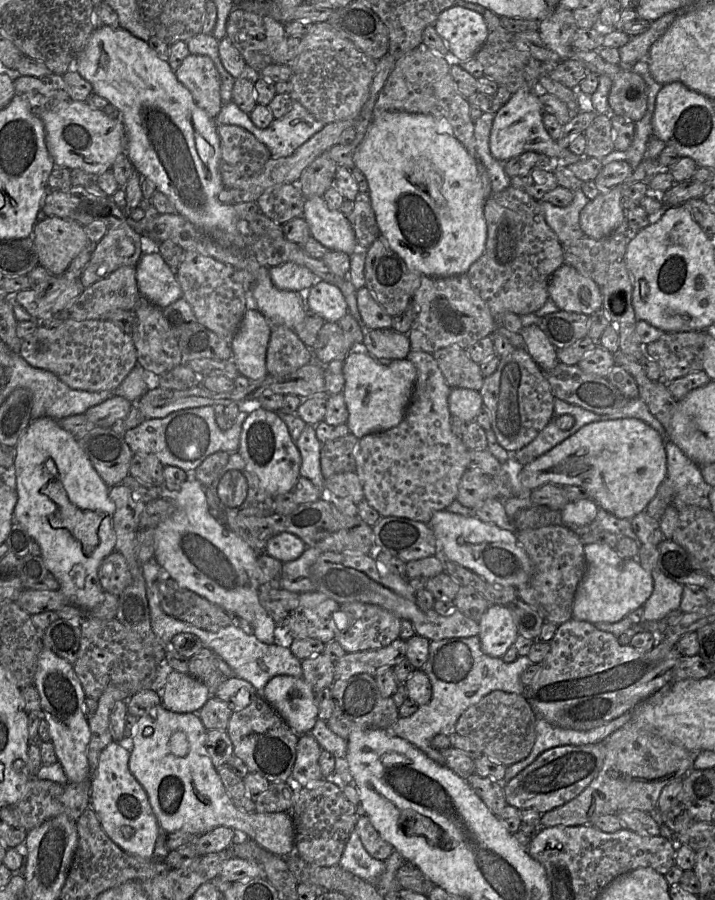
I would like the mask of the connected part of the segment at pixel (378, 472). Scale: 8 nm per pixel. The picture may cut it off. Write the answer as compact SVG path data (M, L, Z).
M411 349L407 359L415 366L417 378L405 417L399 425L389 430L367 434L358 439L354 448L355 472L362 484L364 499L382 517L404 517L428 524L435 512L444 510L456 499L461 477L468 469L469 449L451 429L451 387L432 353Z

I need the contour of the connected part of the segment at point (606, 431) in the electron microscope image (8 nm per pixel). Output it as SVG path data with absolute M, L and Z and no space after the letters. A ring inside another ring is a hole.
M636 418L586 424L548 452L522 465L519 471L521 490L534 490L543 484L578 486L599 508L623 519L645 511L666 477L667 455L662 436Z

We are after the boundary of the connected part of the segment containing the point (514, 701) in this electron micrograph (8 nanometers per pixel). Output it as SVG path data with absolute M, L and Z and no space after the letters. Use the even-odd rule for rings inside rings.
M496 690L466 709L454 731L471 740L484 756L508 767L530 754L536 740L537 717L525 695Z

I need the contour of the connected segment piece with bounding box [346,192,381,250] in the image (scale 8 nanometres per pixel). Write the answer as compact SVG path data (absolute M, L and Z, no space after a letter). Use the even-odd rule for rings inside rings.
M358 193L353 211L346 215L357 240L359 249L367 250L381 235L371 206L369 193Z

